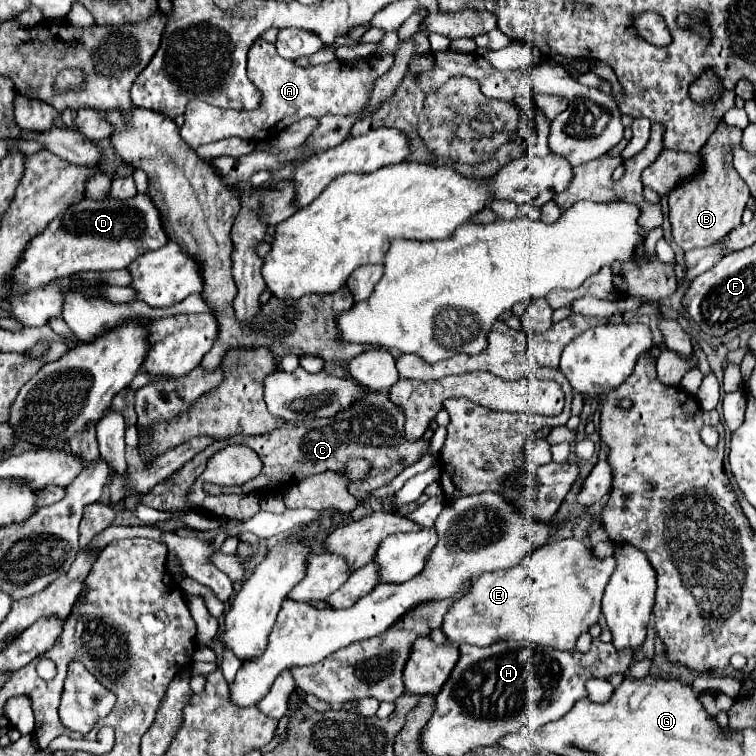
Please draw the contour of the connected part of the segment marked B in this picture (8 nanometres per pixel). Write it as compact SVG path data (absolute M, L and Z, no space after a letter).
M719 119L717 129L699 151L699 171L669 191L669 221L673 227L673 239L683 251L711 245L741 225L743 209L751 197L749 187L743 179L739 179L739 173L733 167L732 149L741 138L741 129L726 125Z

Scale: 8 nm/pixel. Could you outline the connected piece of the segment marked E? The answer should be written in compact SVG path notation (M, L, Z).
M561 539L547 543L531 555L525 555L519 565L507 569L507 571L493 571L487 575L481 575L473 587L471 593L453 603L449 613L443 621L443 633L447 635L451 645L477 645L487 647L491 643L503 641L503 639L515 639L515 641L529 641L553 649L573 649L579 635L589 633L589 629L599 623L601 617L601 597L605 591L605 585L615 569L615 559L599 559L593 555L593 551L579 539Z

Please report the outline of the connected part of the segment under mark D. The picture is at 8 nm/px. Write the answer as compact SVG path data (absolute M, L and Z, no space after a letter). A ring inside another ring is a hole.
M149 195L131 199L93 201L83 199L53 219L43 233L35 237L35 245L23 252L21 263L11 273L11 289L33 289L57 277L69 277L81 271L113 271L125 269L135 257L159 249L169 241L161 225L161 211Z

